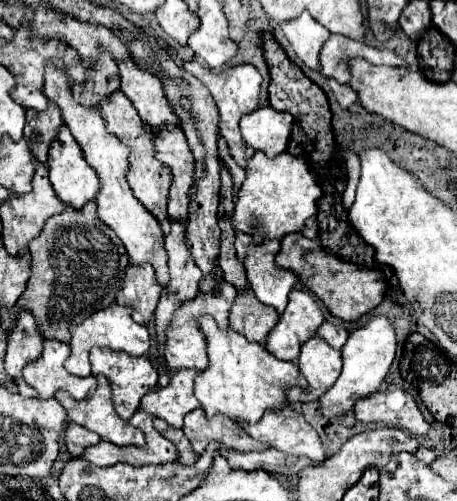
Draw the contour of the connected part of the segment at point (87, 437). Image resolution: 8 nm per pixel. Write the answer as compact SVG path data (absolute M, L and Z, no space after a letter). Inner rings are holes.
M69 422L63 440L65 440L65 446L67 446L71 456L83 456L85 446L97 444L101 438L95 432L89 432L87 428L83 428L83 426L75 424L75 422Z

